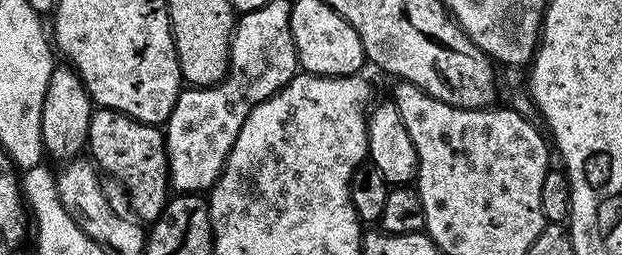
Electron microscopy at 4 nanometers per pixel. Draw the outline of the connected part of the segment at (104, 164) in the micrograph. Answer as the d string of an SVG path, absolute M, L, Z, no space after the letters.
M96 109L91 116L89 124L89 136L87 137L90 157L96 167L104 175L112 174L121 185L127 189L131 197L131 206L135 209L134 217L143 224L154 224L161 216L161 212L167 207L169 197L167 146L164 138L164 131L158 125L150 122L138 122L127 114L116 110Z

